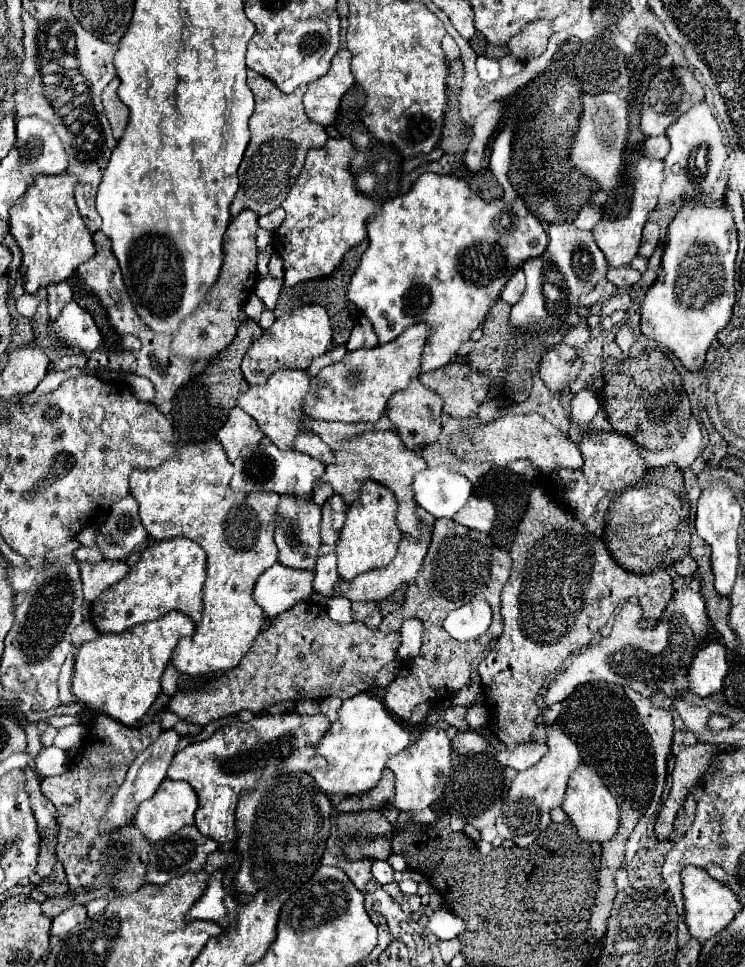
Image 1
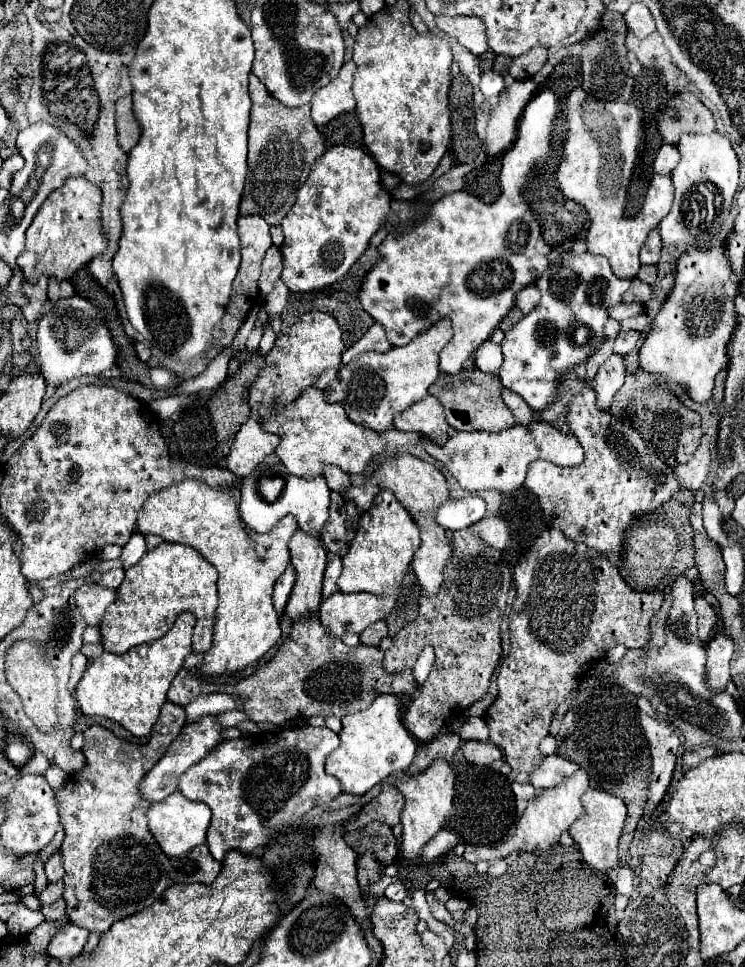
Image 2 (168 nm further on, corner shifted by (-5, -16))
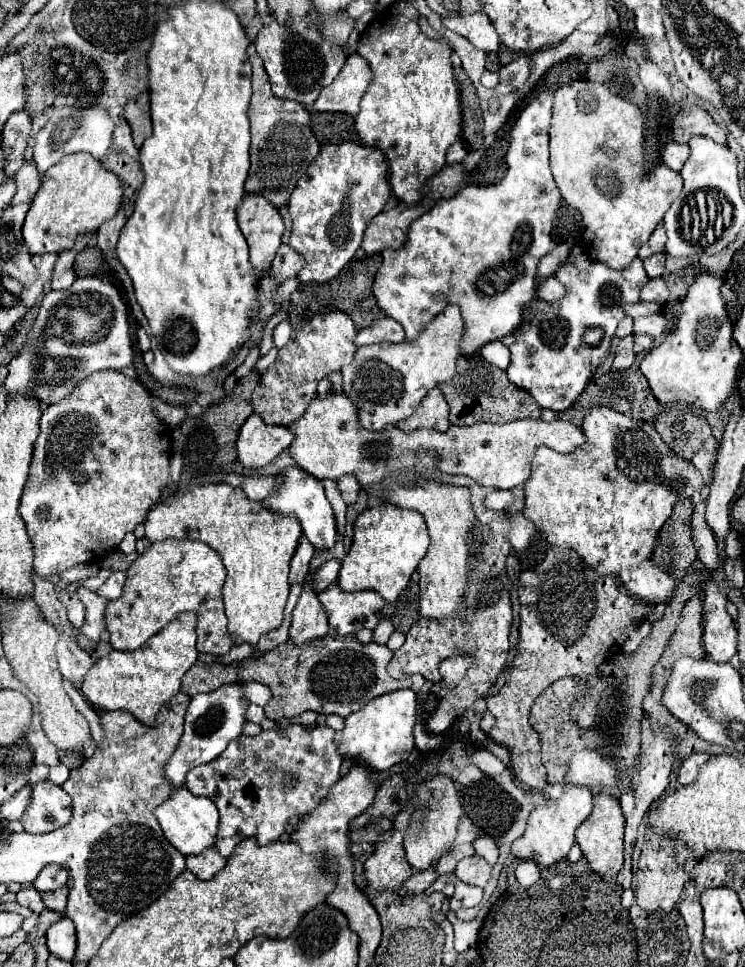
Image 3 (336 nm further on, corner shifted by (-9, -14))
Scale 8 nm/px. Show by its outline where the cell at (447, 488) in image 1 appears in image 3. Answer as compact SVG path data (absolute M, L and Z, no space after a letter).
M494 490L492 494L488 494L488 498L486 498L484 504L486 504L490 510L502 512L502 510L508 510L508 508L512 506L512 502L514 502L512 490Z

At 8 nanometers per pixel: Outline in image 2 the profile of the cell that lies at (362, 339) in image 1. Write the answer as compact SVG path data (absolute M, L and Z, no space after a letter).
M374 324L368 328L368 332L354 344L350 346L344 354L342 354L342 362L350 364L354 358L358 358L364 352L388 352L390 344L386 340L384 328L380 324Z

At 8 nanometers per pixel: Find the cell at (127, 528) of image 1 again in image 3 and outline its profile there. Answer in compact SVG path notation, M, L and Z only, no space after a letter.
M112 572L110 578L100 586L98 594L106 600L116 600L122 594L124 582L126 582L126 572Z

